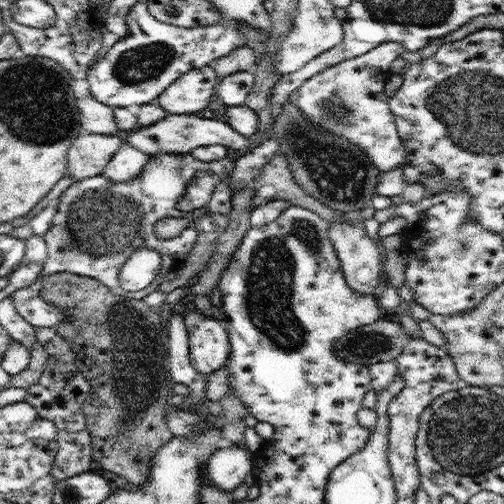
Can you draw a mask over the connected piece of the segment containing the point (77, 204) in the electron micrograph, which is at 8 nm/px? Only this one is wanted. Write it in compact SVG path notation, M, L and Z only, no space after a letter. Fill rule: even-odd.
M175 153L154 154L150 156L145 167L142 167L140 174L132 177L130 181L114 182L104 174L86 180L74 181L60 195L58 210L52 219L50 228L44 235L48 251L44 270L40 272L40 276L30 286L15 290L10 294L12 301L14 301L15 310L18 310L18 313L33 327L56 329L60 322L67 320L68 315L66 315L64 309L52 305L40 295L42 282L48 276L60 272L96 278L108 285L112 293L118 296L128 297L131 295L135 299L143 299L150 292L157 290L156 288L164 281L166 273L173 269L179 270L182 263L185 262L192 250L192 245L195 243L196 232L190 226L182 230L180 236L176 236L176 238L161 239L154 231L156 222L177 216L196 221L208 211L229 215L233 208L233 194L230 191L230 179L228 178L230 178L236 162L237 155L234 153L230 153L226 158L216 162L202 162L193 158L189 153L180 155ZM200 169L208 169L217 174L219 178L219 183L214 188L210 202L206 206L196 208L191 212L178 212L176 208L178 198L184 196L192 176ZM142 246L156 250L160 254L161 268L150 286L130 294L130 292L120 288L118 276L120 268L122 268L122 264L126 262L128 256L136 248L142 248Z

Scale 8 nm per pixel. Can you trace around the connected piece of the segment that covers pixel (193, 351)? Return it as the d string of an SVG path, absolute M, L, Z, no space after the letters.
M198 310L184 314L184 324L189 336L189 358L193 368L207 380L210 374L219 370L228 360L231 346L226 326L214 317L208 317Z

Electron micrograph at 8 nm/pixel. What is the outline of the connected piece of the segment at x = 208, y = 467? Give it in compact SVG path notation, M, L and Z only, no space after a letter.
M231 445L216 449L205 463L204 470L212 485L218 485L221 490L232 494L238 484L252 472L254 460L255 457L250 457L248 449Z

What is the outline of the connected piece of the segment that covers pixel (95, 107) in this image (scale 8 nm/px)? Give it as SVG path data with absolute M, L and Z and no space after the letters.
M92 95L77 99L81 126L90 133L98 134L121 134L116 126L114 110L102 102L98 102Z

